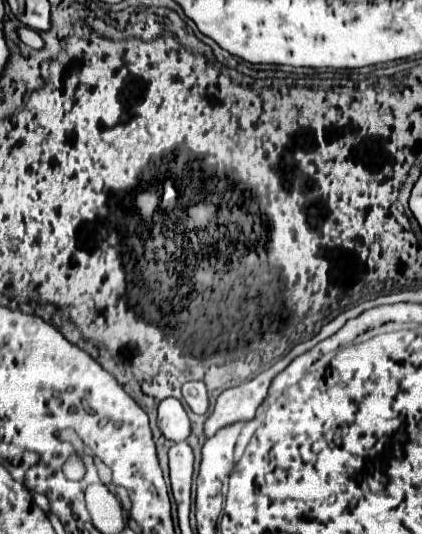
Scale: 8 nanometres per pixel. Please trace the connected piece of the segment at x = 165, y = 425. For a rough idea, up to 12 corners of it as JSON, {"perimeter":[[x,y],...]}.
{"perimeter":[[175,398],[159,402],[157,426],[167,440],[191,432],[187,412]]}

